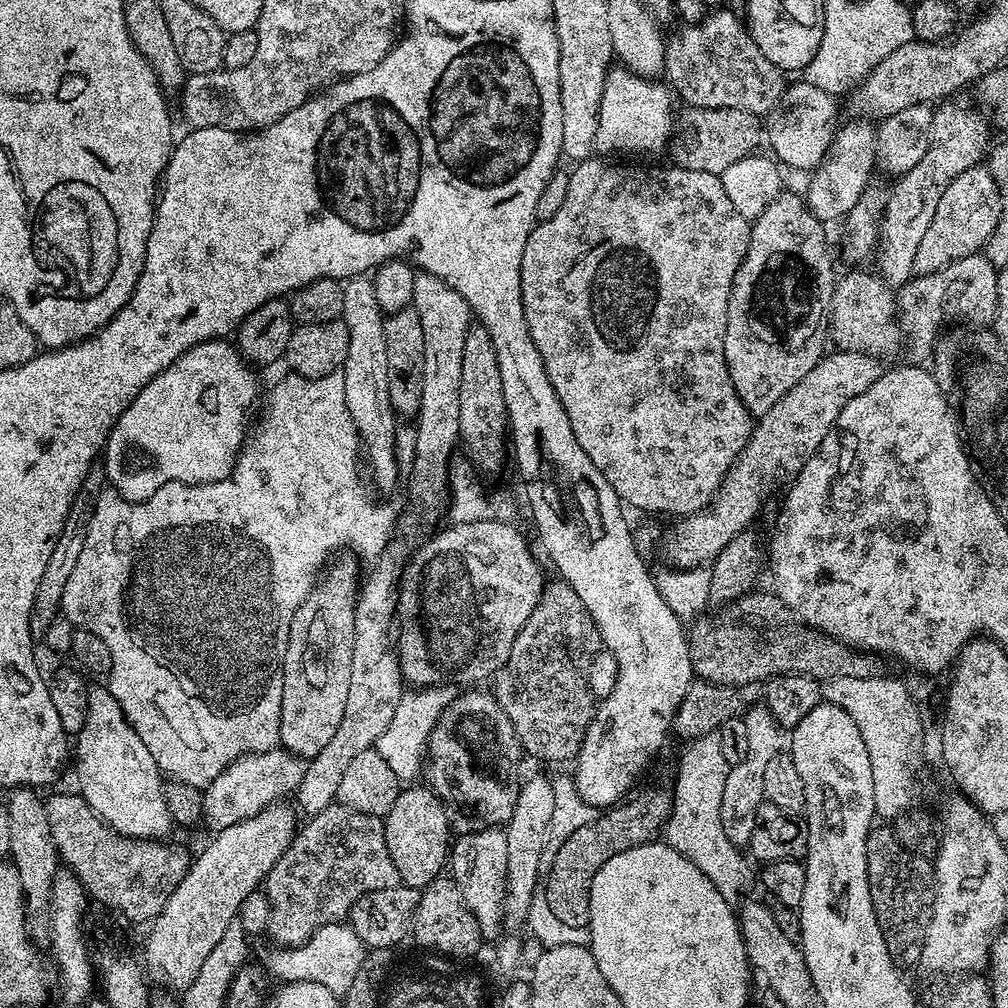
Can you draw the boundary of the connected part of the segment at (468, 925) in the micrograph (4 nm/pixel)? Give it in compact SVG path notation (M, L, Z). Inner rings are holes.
M441 874L431 880L420 893L420 901L412 919L416 932L412 936L415 943L419 943L424 950L433 950L455 960L464 960L474 955L484 943L478 922L474 914L464 904L460 887L451 875Z

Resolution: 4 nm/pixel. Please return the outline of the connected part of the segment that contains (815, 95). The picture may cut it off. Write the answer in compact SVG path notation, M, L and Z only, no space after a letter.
M800 78L797 84L789 83L784 89L778 107L771 113L772 148L775 159L781 165L792 168L819 168L828 149L832 147L832 137L836 134L836 99L833 93L814 86L807 78Z

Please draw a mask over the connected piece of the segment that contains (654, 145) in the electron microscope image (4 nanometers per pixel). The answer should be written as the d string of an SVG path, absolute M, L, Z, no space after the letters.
M613 66L608 69L608 77L602 92L602 106L598 114L595 146L597 153L660 152L664 147L665 149L669 147L674 96L663 83L662 85L656 83L660 82L647 76L633 76L623 66Z

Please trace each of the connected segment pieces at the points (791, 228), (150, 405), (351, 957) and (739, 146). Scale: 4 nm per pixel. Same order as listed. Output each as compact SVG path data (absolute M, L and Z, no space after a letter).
M781 191L780 196L774 198L774 202L770 202L770 206L766 206L766 210L762 210L762 214L751 221L750 246L746 252L746 258L738 266L734 276L734 286L730 290L730 306L726 310L726 338L724 339L726 366L730 378L734 382L734 390L738 394L738 398L756 418L766 414L766 410L770 410L770 406L774 406L774 402L778 402L778 398L782 398L782 394L786 394L786 390L790 390L790 386L794 386L800 381L809 370L814 370L820 357L825 355L824 340L826 344L826 329L830 324L832 295L838 279L838 272L832 269L832 256L828 253L828 240L824 237L825 225L813 212L809 212L808 201L803 195L795 196L794 193L788 191Z
M221 338L219 340L207 340L198 346L194 346L190 350L186 350L186 354L182 354L175 362L166 370L162 370L155 378L150 381L147 386L134 398L134 402L130 402L130 406L120 417L115 426L112 427L112 436L115 443L120 446L125 442L134 442L142 446L150 446L156 449L158 454L158 462L164 468L164 472L169 476L176 476L180 480L188 484L213 484L216 480L225 480L226 477L231 476L235 467L237 459L245 447L246 436L244 440L244 419L248 416L248 411L252 408L252 403L256 400L256 376L248 368L243 356L240 354L240 349L236 347L235 343L229 342L227 339Z
M347 923L327 924L317 930L312 937L298 948L271 949L262 961L269 977L280 982L301 980L302 982L316 982L318 986L326 986L326 990L343 994L350 990L350 982L358 974L362 962L366 959L366 946L358 938L353 928Z
M733 108L693 109L684 126L680 142L671 149L677 167L702 170L703 173L720 175L734 162L751 155L757 148L762 134L761 119L746 110Z

